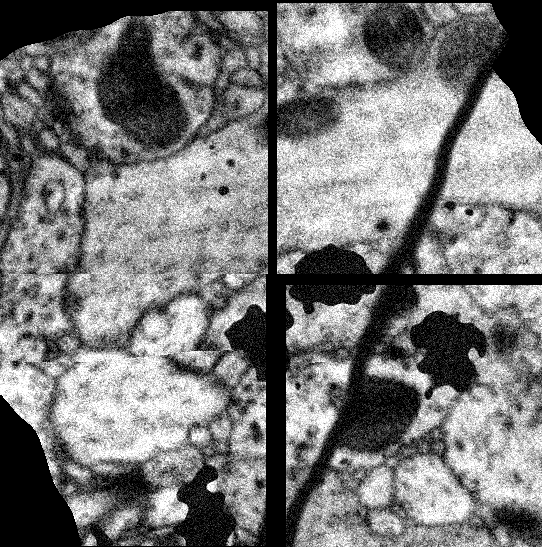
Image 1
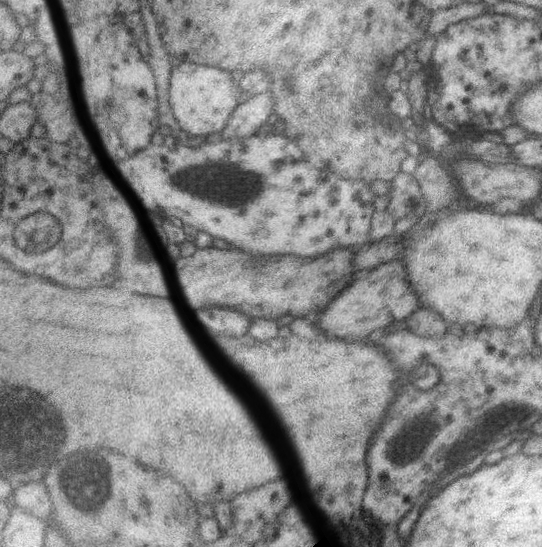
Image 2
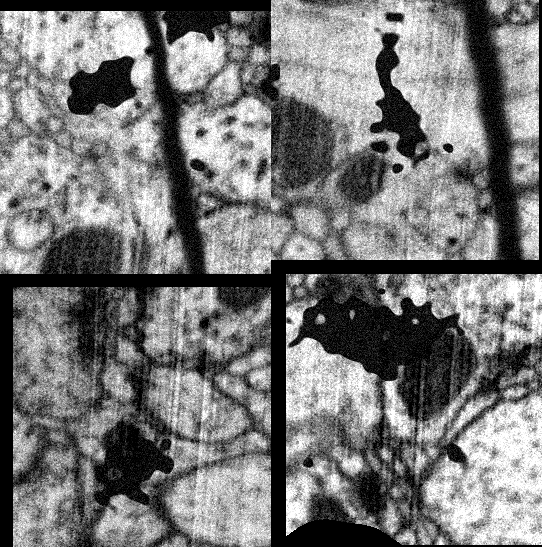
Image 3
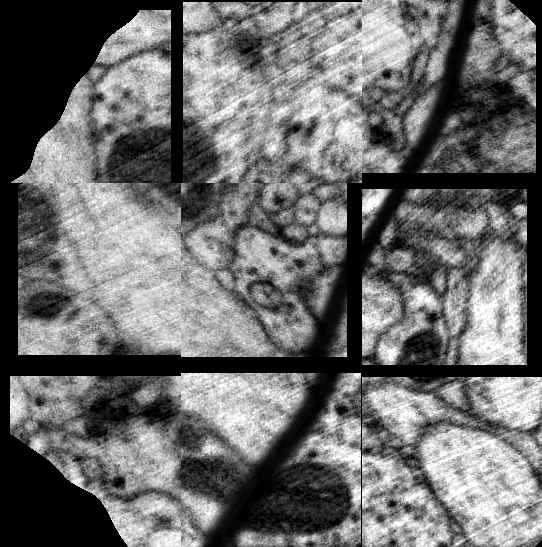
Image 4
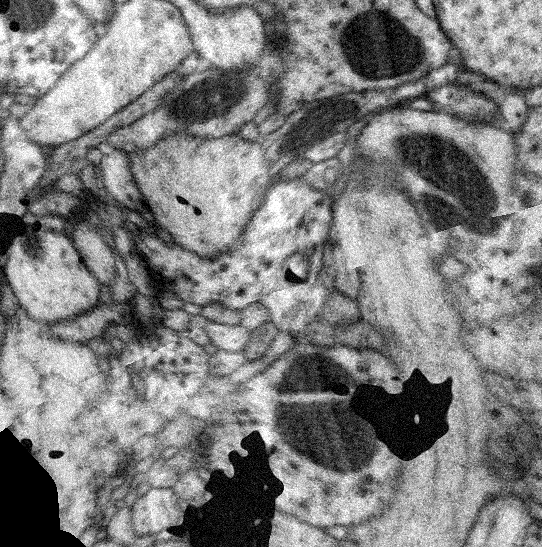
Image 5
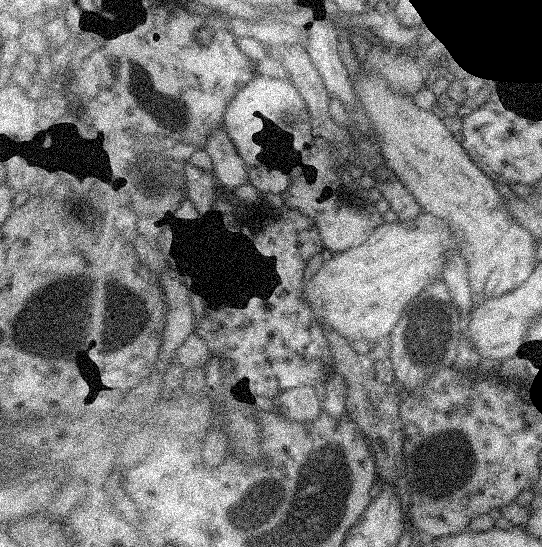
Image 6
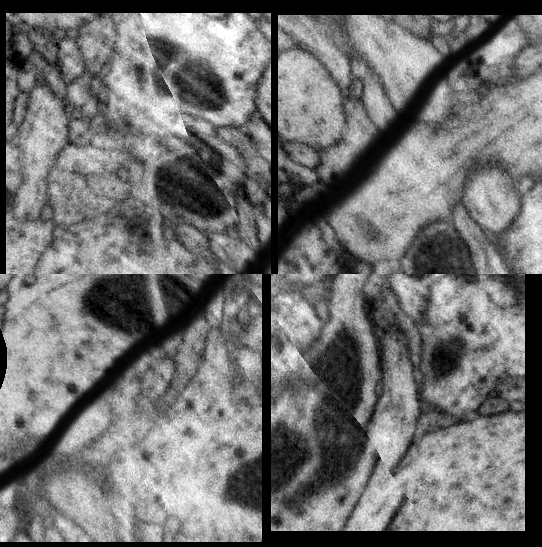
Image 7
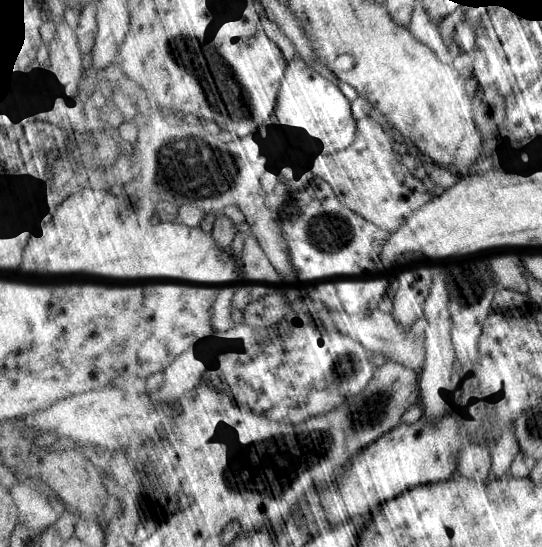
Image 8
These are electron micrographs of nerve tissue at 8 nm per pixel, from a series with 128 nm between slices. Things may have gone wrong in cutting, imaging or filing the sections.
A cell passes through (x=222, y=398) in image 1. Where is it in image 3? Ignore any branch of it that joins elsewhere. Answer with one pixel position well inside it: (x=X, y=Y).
(x=253, y=501)

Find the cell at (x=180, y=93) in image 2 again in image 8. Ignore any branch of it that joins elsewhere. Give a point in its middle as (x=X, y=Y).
(x=316, y=116)

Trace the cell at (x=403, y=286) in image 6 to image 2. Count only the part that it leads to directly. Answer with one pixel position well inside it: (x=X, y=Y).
(x=265, y=287)

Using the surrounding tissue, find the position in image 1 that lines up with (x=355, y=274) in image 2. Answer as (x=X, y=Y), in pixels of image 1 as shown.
(x=219, y=362)

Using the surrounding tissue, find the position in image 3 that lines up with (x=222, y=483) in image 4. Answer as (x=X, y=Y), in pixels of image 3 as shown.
(x=301, y=437)

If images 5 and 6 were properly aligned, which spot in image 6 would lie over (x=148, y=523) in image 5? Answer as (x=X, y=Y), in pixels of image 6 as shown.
(x=0, y=119)

